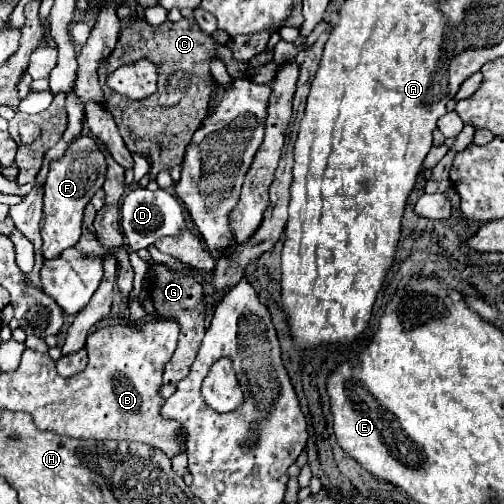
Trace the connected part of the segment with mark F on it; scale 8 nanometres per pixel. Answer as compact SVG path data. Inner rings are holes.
M83 128L81 136L69 142L65 154L49 162L47 182L43 184L43 218L41 218L41 238L43 238L43 256L55 258L65 248L71 248L81 236L83 208L91 202L91 196L103 186L107 172L105 154L99 150L95 140L89 136L89 130Z

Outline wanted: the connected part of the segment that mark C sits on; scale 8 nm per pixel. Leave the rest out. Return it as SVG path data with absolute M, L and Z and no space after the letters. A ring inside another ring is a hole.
M183 18L181 22L165 22L151 26L147 22L135 20L121 30L115 50L99 64L99 84L103 88L105 108L115 118L115 124L129 148L129 152L139 154L151 162L151 178L157 178L161 170L171 170L183 160L183 152L191 142L193 132L199 128L207 114L207 102L211 94L213 76L209 72L209 60L215 56L215 42L205 34L193 18ZM139 58L149 58L159 66L157 92L147 100L127 100L107 86L107 76L119 68L119 64L135 62Z

